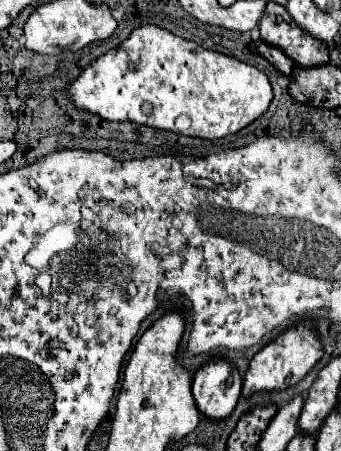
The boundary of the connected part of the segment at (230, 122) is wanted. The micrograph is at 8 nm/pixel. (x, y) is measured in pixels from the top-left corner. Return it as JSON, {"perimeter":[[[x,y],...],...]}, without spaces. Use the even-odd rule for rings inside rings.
{"perimeter":[[[151,24],[133,30],[131,36],[123,44],[99,56],[91,66],[87,66],[81,72],[81,76],[69,86],[67,94],[69,94],[69,100],[77,108],[85,108],[105,120],[115,120],[115,122],[129,120],[129,122],[145,124],[151,128],[161,128],[161,130],[169,130],[169,132],[177,132],[185,136],[197,136],[205,140],[215,140],[215,138],[223,138],[223,136],[239,132],[241,128],[257,120],[261,114],[265,114],[273,100],[269,78],[255,66],[239,62],[233,56],[205,50],[197,46],[195,42],[179,38]],[[143,102],[153,104],[151,116],[145,116],[141,112]],[[177,118],[185,118],[187,122],[179,124],[177,128],[175,124]]]}

